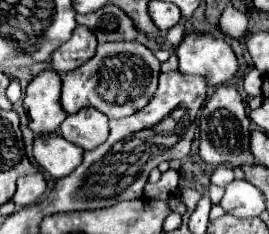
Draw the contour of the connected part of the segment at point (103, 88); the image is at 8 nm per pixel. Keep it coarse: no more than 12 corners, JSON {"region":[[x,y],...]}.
{"region":[[140,42],[98,44],[62,76],[68,114],[142,110],[160,62]]}

